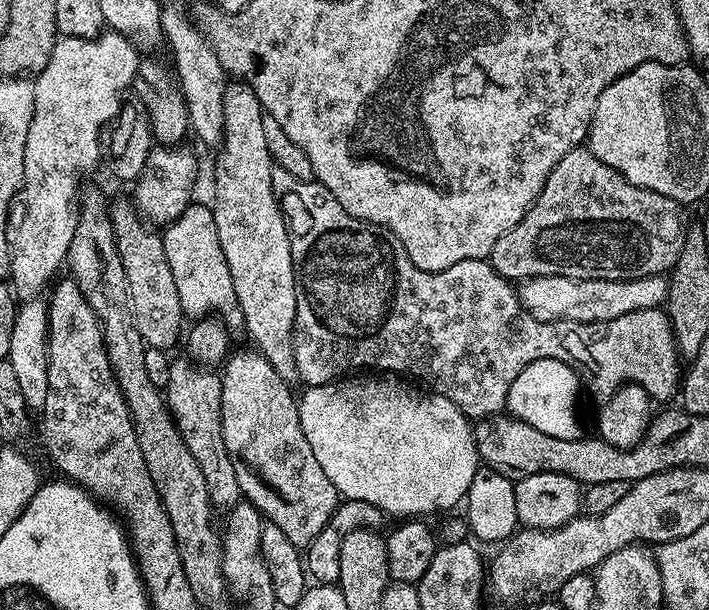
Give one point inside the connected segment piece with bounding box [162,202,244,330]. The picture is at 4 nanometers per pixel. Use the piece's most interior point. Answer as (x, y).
(201, 276)

